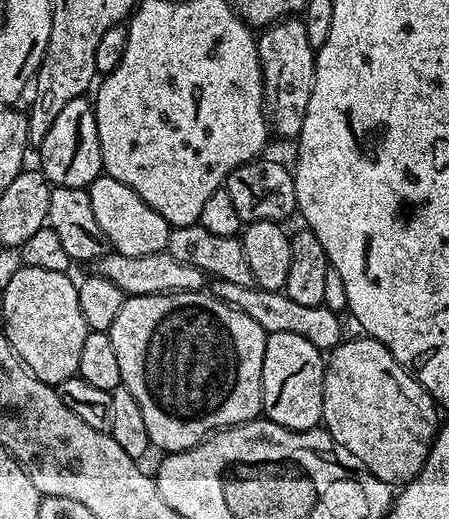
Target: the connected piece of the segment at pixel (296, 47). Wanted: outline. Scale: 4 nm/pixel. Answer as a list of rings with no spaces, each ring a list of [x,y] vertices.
[[[289,16],[263,27],[259,31],[256,47],[260,67],[264,73],[264,104],[273,135],[280,138],[299,139],[306,108],[310,108],[310,92],[314,88],[316,51],[306,36],[303,17]]]

